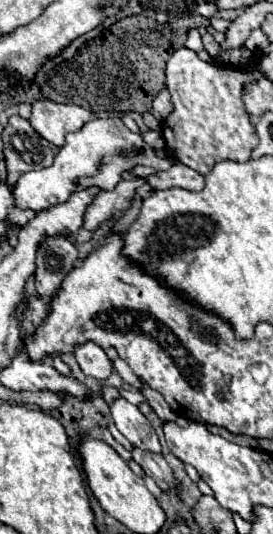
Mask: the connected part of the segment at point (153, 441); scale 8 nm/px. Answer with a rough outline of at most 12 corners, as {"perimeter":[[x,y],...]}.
{"perimeter":[[124,397],[110,403],[118,431],[136,447],[160,453],[150,421]]}

